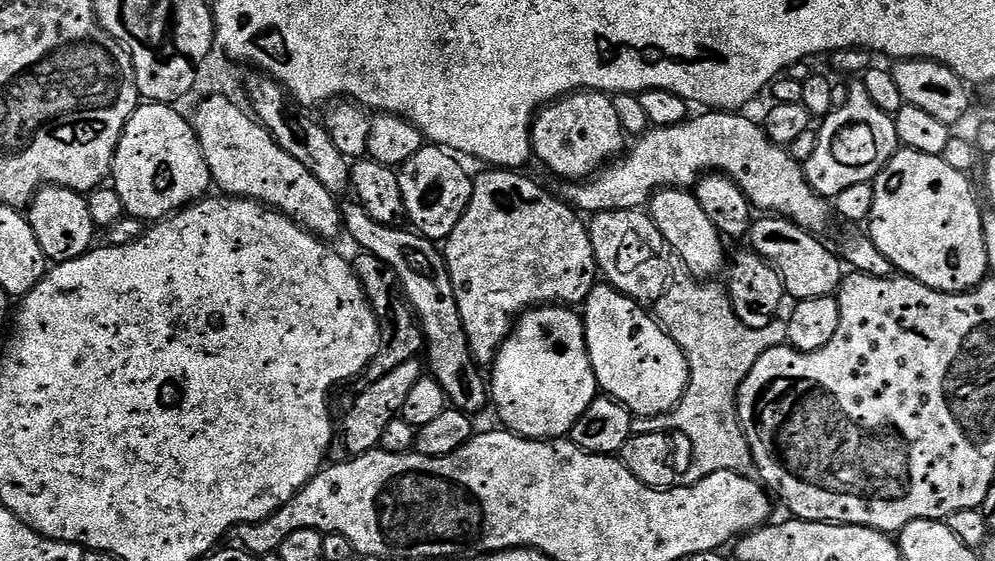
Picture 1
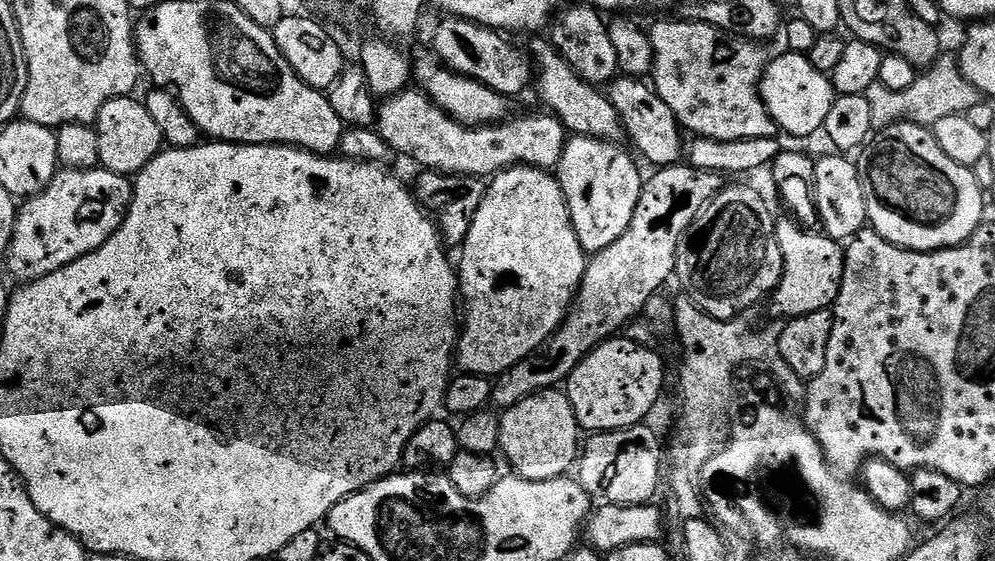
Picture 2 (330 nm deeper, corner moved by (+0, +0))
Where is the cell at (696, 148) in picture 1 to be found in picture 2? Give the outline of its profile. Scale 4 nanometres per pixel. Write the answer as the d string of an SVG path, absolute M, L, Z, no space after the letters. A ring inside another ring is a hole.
M405 90L397 96L387 97L379 105L374 128L393 153L401 152L406 159L421 164L421 169L455 176L491 178L517 164L552 170L560 163L566 143L564 123L554 115L543 115L520 116L517 120L509 118L499 124L470 128L450 119L426 93Z

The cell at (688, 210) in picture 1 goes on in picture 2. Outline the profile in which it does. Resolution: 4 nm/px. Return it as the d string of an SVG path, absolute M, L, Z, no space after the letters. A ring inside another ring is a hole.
M547 39L534 41L532 52L535 67L538 69L534 76L534 88L540 91L540 100L548 107L545 109L559 118L572 136L592 136L596 140L619 141L622 129L618 110L614 110L607 95L597 85L580 80L578 74L574 74L572 67L550 46Z

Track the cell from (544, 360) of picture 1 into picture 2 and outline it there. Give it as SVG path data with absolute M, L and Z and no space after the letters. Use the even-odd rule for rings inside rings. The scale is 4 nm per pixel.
M563 391L536 392L500 416L499 451L504 452L505 458L512 463L511 471L527 480L549 480L569 475L581 448L582 429Z

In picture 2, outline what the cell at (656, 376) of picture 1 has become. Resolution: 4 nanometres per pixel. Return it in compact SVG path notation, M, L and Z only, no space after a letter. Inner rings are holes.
M572 136L565 143L560 163L554 169L568 203L570 218L574 222L574 234L578 234L578 242L588 254L598 253L618 241L630 226L634 208L638 205L642 185L640 168L632 161L633 153L623 152L620 146L611 140L596 140L592 136Z

